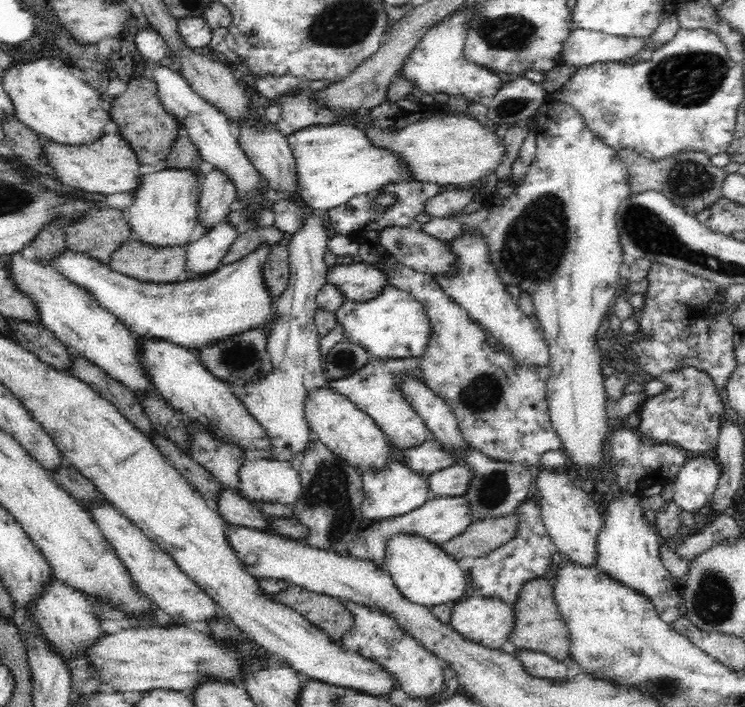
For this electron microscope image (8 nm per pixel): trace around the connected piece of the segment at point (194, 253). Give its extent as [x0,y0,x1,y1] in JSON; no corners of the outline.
[186,220,239,280]

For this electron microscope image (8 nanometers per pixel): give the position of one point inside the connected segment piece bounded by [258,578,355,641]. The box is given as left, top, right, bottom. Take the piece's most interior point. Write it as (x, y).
(329, 612)

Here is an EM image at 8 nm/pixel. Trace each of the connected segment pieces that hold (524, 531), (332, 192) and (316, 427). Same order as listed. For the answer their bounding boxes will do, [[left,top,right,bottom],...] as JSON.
[[469,499,555,603],[288,125,410,211],[303,382,390,470]]

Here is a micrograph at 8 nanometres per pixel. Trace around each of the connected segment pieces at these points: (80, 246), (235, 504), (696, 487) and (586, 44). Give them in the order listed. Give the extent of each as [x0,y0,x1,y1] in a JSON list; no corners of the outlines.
[[66,207,133,265],[217,489,272,531],[671,455,721,512],[561,28,646,67]]

